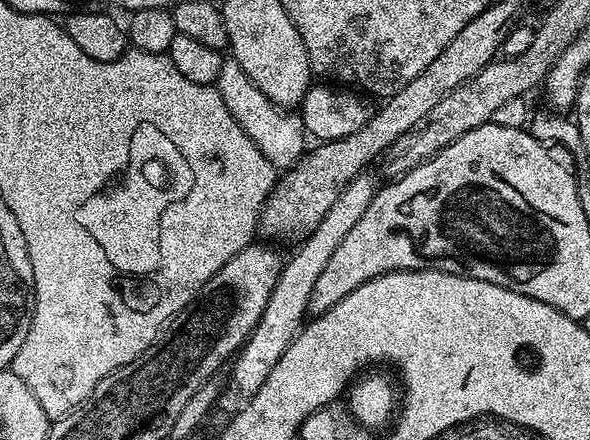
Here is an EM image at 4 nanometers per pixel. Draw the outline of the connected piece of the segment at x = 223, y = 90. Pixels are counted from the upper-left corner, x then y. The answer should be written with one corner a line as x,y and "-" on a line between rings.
223,62
222,72
216,86
224,105
228,105
228,109
232,109
232,115
236,116
244,133
248,133
248,137
252,137
252,141
258,146
260,153
268,153
268,157
272,157
270,163
274,166
275,172
289,171
302,158
308,147
306,144
308,136
306,128
302,126
301,118
289,110
277,107
272,101
268,101
268,97
264,97
264,93
260,93
260,89
256,89
256,85
248,77
248,73
244,73
244,69
240,69
238,63

